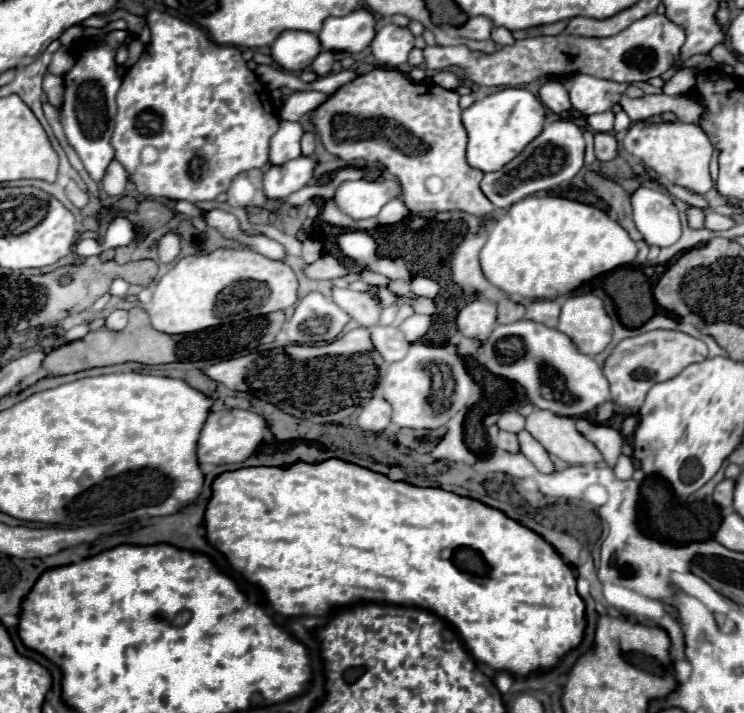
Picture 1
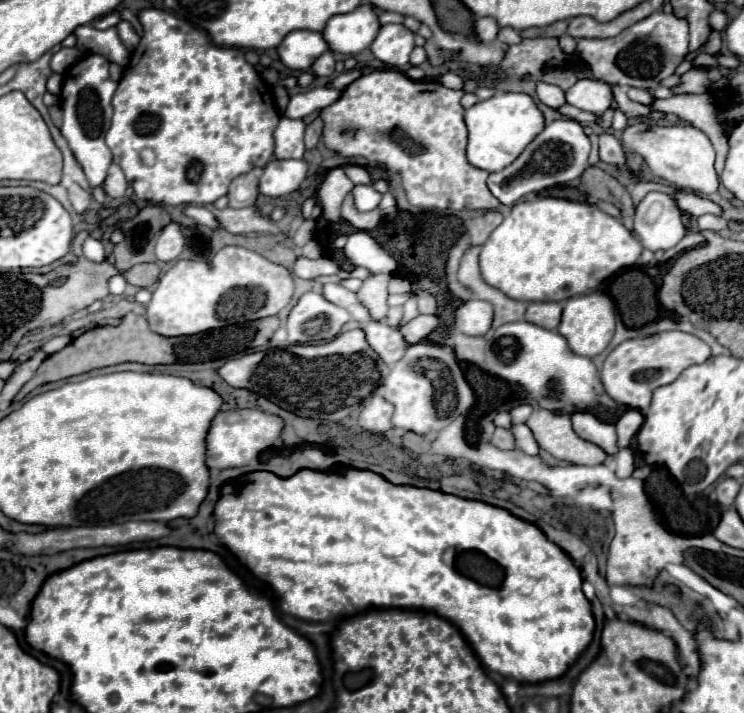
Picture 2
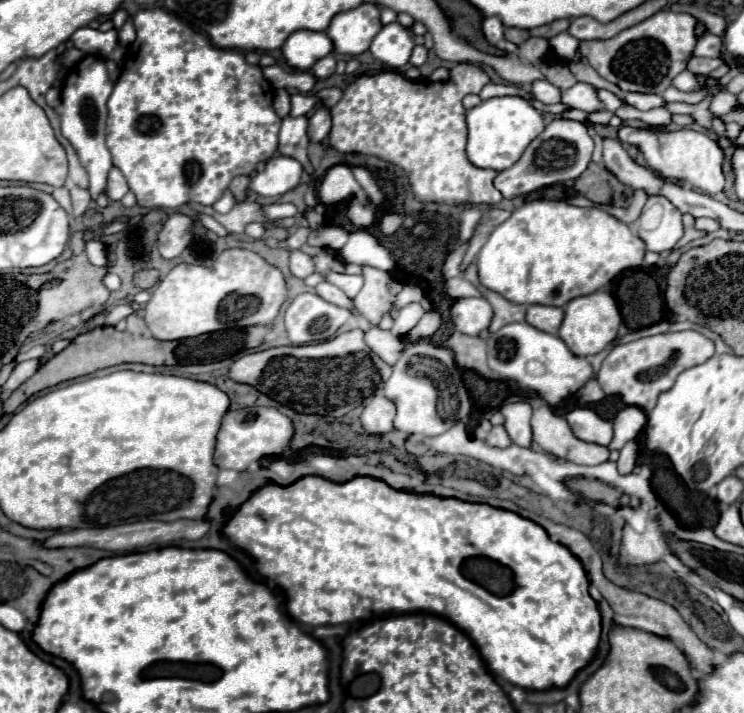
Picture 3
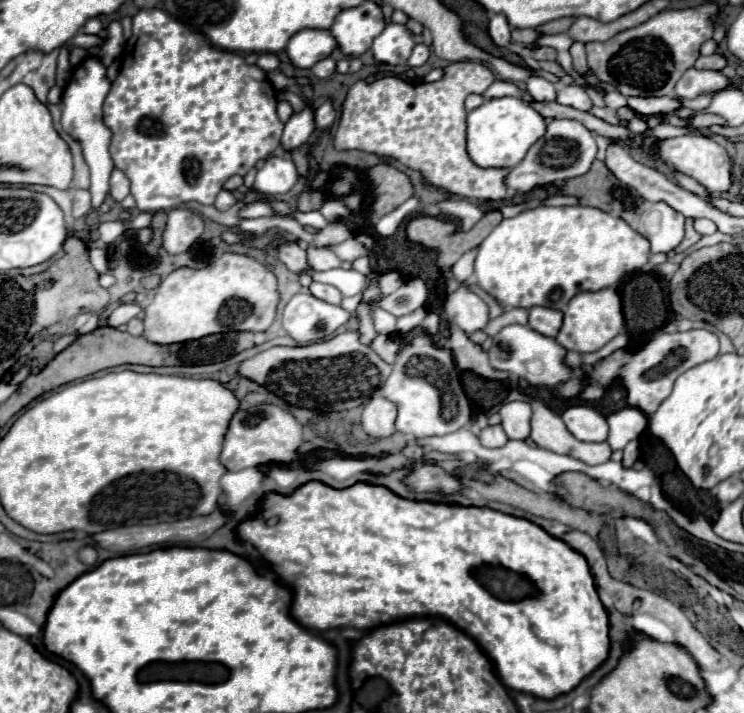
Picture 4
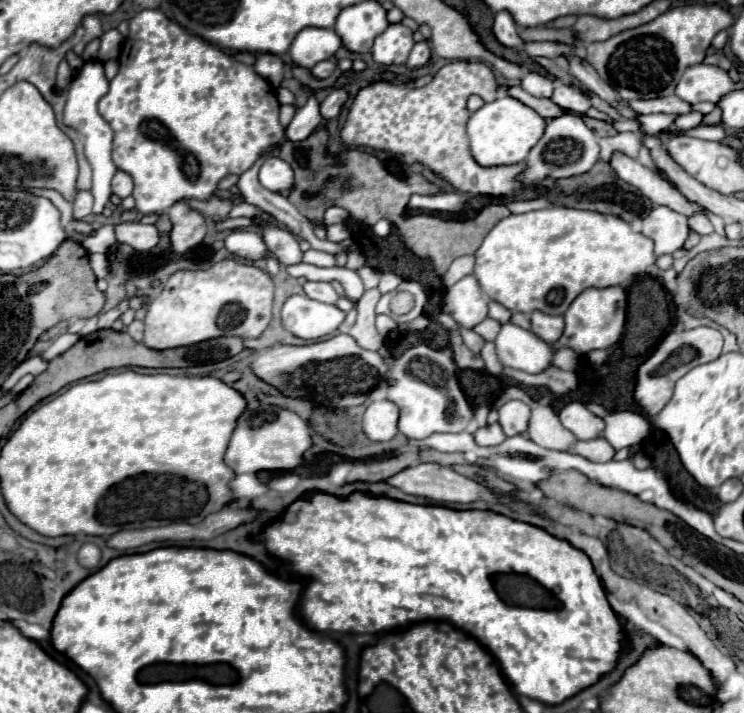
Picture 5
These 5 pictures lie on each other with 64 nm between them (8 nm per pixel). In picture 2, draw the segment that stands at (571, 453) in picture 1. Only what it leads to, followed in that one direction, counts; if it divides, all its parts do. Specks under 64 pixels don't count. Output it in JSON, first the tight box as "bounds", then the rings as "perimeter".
{"bounds":[528,408,608,466],"perimeter":[[[536,408],[528,418],[528,426],[542,450],[570,464],[594,466],[602,464],[608,456],[600,446],[576,436],[568,414],[554,414],[550,410]]]}

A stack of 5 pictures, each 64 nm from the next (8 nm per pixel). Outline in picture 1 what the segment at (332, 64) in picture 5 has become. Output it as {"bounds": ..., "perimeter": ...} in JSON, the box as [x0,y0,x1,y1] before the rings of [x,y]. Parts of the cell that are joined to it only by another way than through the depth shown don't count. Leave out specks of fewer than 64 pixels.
{"bounds":[312,52,334,76],"perimeter":[[[320,52],[320,56],[316,56],[316,60],[312,62],[312,70],[318,76],[328,76],[332,72],[332,64],[334,64],[332,52]]]}

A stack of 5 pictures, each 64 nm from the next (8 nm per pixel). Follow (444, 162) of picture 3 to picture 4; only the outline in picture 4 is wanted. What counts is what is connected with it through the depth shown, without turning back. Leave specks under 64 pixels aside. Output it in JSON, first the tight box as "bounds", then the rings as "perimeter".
{"bounds":[334,62,510,200],"perimeter":[[[454,62],[444,68],[444,76],[432,84],[410,84],[396,76],[380,78],[372,84],[356,82],[342,108],[338,132],[334,136],[336,150],[364,150],[380,156],[392,156],[402,160],[404,166],[420,170],[424,180],[444,188],[446,192],[462,198],[476,200],[502,200],[506,198],[506,176],[510,168],[480,168],[476,166],[466,150],[466,108],[464,100],[468,94],[484,94],[494,82],[494,74],[480,62]]]}

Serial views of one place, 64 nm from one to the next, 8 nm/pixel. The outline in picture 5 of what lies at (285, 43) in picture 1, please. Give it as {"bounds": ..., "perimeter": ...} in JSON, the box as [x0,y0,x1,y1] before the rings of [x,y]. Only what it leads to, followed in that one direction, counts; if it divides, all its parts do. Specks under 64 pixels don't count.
{"bounds":[290,28,342,68],"perimeter":[[[304,28],[304,30],[296,36],[296,40],[292,42],[292,46],[290,46],[290,56],[292,56],[292,60],[294,60],[296,66],[314,68],[318,62],[332,58],[340,46],[342,46],[342,40],[340,40],[340,36],[338,36],[332,28]]]}

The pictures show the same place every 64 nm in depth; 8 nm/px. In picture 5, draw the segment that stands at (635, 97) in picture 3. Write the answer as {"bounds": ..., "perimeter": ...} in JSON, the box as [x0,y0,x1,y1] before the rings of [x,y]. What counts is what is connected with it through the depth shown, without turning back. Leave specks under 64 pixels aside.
{"bounds":[630,94,692,116],"perimeter":[[[674,94],[664,96],[664,98],[654,98],[654,100],[632,100],[630,106],[638,114],[674,114],[674,116],[682,116],[682,114],[692,112],[692,106],[684,100],[680,100]]]}

